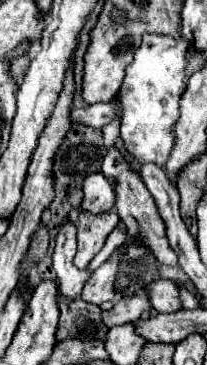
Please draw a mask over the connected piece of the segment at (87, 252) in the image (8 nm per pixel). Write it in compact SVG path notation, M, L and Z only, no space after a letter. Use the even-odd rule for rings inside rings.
M103 212L103 214L79 214L79 226L77 226L77 254L75 254L75 266L87 268L89 262L95 258L95 254L103 248L107 234L119 224L117 212Z

